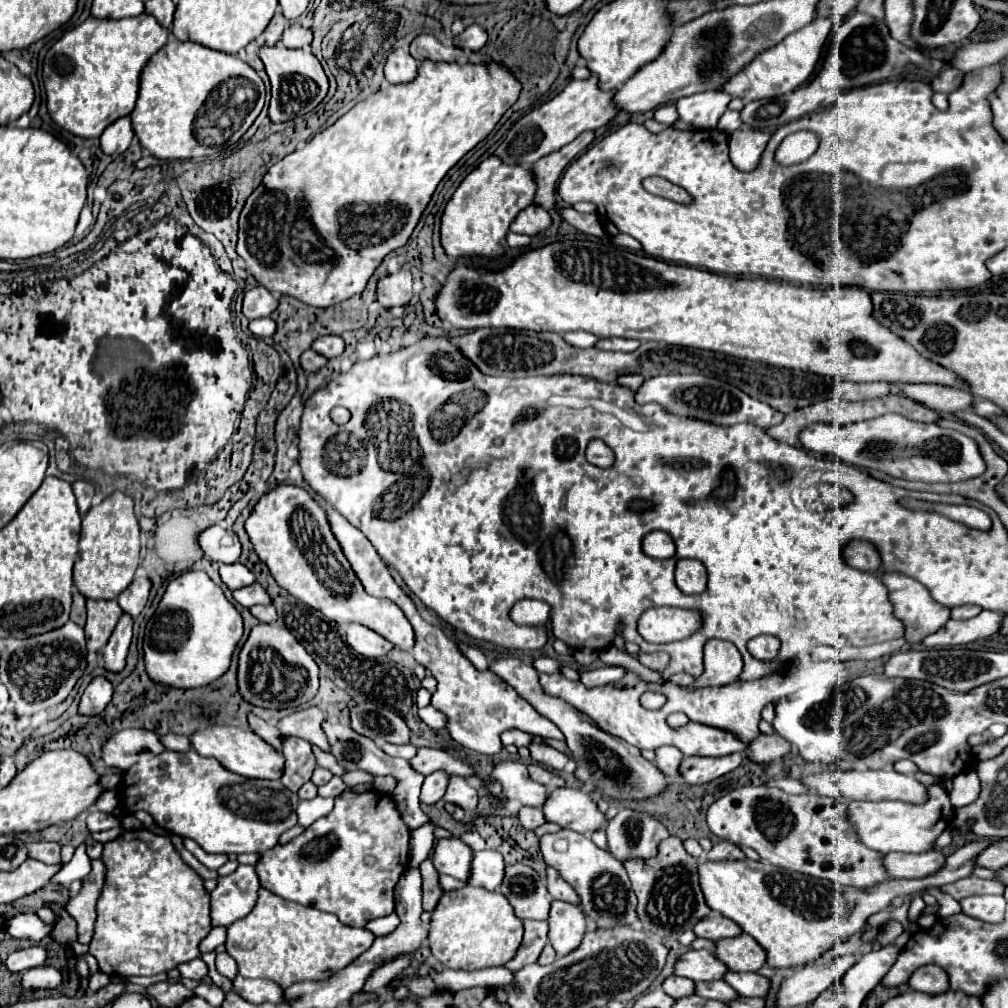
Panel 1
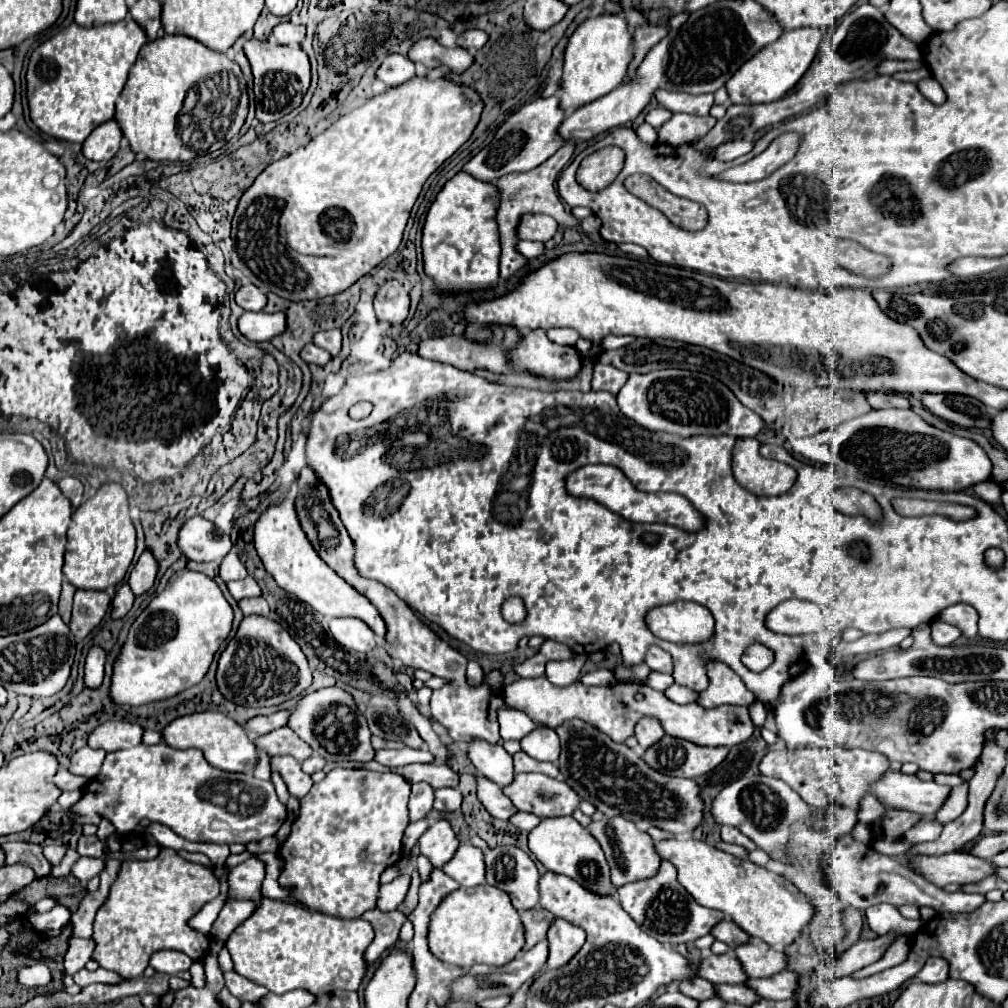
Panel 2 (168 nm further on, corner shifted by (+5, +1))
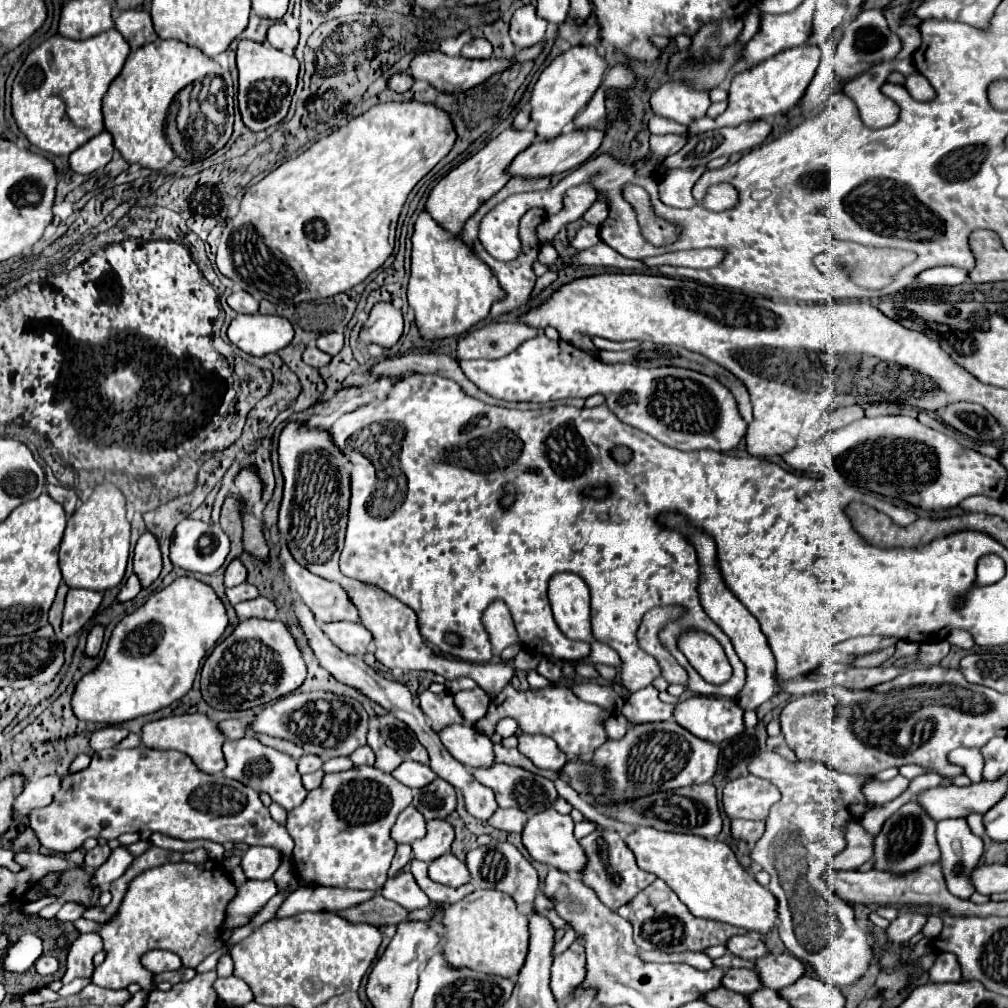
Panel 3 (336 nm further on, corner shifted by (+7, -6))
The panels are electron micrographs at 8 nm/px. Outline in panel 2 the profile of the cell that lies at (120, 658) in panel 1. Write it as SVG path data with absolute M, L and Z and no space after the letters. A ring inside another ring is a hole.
M123 583L123 585L119 587L119 591L117 591L115 599L113 599L111 617L113 617L113 619L119 619L119 617L127 615L127 611L129 611L129 609L131 609L131 605L133 605L133 601L135 601L133 591L129 589L129 585L127 585L127 583Z

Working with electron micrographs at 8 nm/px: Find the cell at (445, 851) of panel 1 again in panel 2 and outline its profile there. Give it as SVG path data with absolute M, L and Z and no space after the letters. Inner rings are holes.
M437 819L419 837L419 847L421 847L421 853L427 855L435 867L441 867L455 855L459 841L457 841L449 821Z

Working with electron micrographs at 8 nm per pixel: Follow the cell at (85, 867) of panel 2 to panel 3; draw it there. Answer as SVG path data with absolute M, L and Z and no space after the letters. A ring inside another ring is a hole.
M117 846L113 852L111 852L111 856L107 858L107 862L99 868L99 870L93 870L93 882L97 884L97 886L101 886L101 884L109 884L109 882L113 882L115 878L119 878L125 870L127 870L127 866L131 864L131 860L133 860L133 856L123 848L123 846Z

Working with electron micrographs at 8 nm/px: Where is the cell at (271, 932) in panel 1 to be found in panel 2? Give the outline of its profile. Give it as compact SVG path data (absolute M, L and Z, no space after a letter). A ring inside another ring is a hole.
M263 897L249 919L227 939L235 971L249 981L267 987L271 993L305 989L313 995L337 989L357 991L367 963L365 949L373 941L373 927L365 919L337 919L319 911Z

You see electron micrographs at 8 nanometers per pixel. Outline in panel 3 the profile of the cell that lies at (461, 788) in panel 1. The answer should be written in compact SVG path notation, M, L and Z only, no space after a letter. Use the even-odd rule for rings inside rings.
M405 760L395 772L393 776L403 782L405 786L409 788L425 788L427 784L431 784L437 774L427 766L427 764L419 764L419 762L413 762L413 760Z

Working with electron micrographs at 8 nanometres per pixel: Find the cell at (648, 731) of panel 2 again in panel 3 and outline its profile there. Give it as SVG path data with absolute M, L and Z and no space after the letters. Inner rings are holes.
M647 686L629 696L621 714L631 724L651 724L651 722L667 722L673 718L674 704L659 700L659 692L653 686Z

